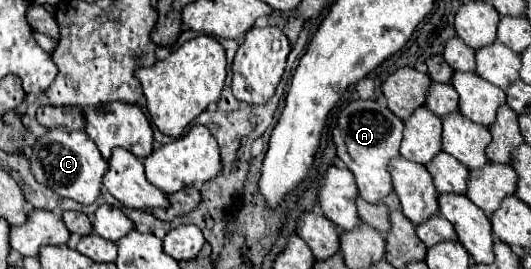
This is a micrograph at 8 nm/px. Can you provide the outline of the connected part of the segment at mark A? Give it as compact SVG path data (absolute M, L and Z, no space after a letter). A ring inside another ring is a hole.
M357 100L347 104L333 128L333 140L337 144L337 156L353 172L359 196L371 204L381 204L393 192L389 162L399 156L403 138L403 120L399 120L387 106L377 100Z

